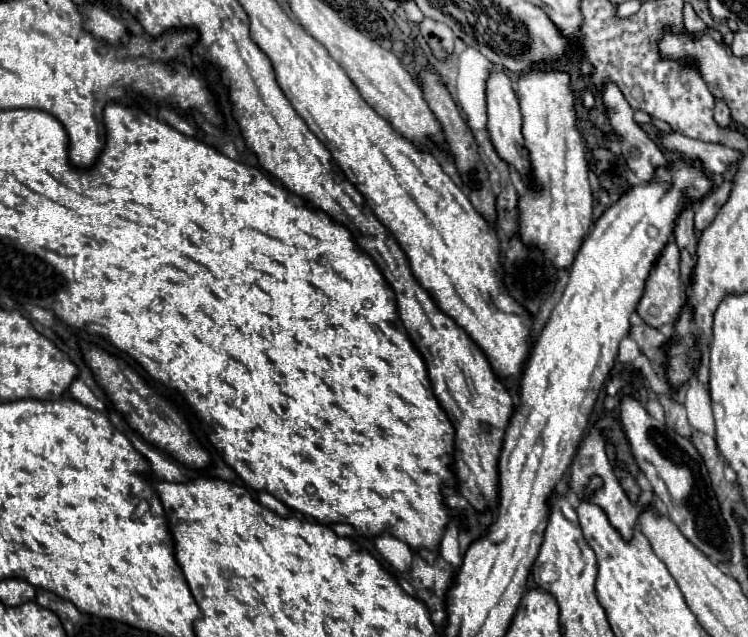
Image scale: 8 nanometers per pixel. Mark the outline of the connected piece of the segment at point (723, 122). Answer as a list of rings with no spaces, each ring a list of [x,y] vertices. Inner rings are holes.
[[[717,101],[717,103],[715,103],[715,121],[717,121],[717,125],[719,125],[719,127],[723,127],[723,129],[727,129],[727,127],[731,125],[729,107],[727,107],[725,103],[721,103],[721,101]]]

